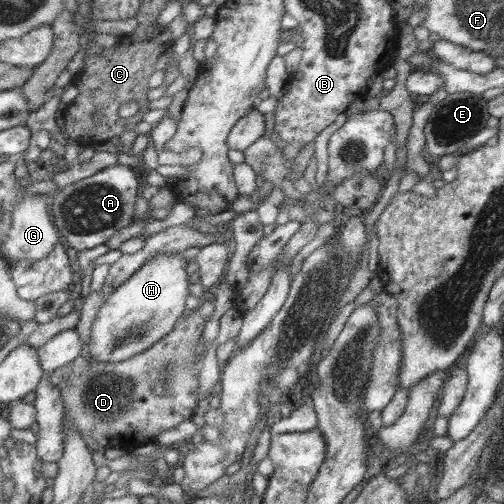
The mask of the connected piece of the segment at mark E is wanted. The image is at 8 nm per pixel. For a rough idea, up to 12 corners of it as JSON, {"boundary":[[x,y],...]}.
{"boundary":[[482,94],[433,105],[423,129],[426,162],[451,155],[489,117]]}

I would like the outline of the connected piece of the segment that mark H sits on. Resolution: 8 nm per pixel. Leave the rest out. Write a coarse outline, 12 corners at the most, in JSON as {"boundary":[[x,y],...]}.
{"boundary":[[181,252],[143,262],[101,304],[87,350],[121,362],[186,313]]}

